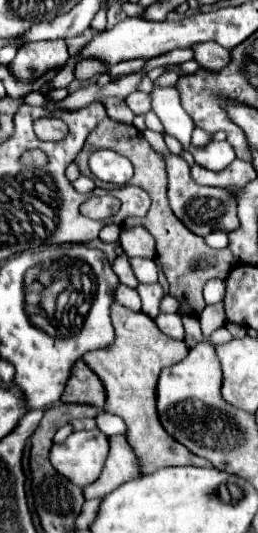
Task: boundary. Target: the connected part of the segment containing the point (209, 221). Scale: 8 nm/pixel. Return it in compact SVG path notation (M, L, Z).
M144 131L142 133L144 139L156 149L156 153L162 155L164 163L166 163L166 171L168 171L168 199L170 199L170 207L174 211L174 215L196 235L206 237L208 233L214 231L236 231L240 227L240 219L238 219L238 203L236 197L232 195L232 191L228 189L218 189L218 187L202 187L196 185L194 179L190 177L190 165L178 157L172 155L164 143L164 137L154 133L154 131Z

